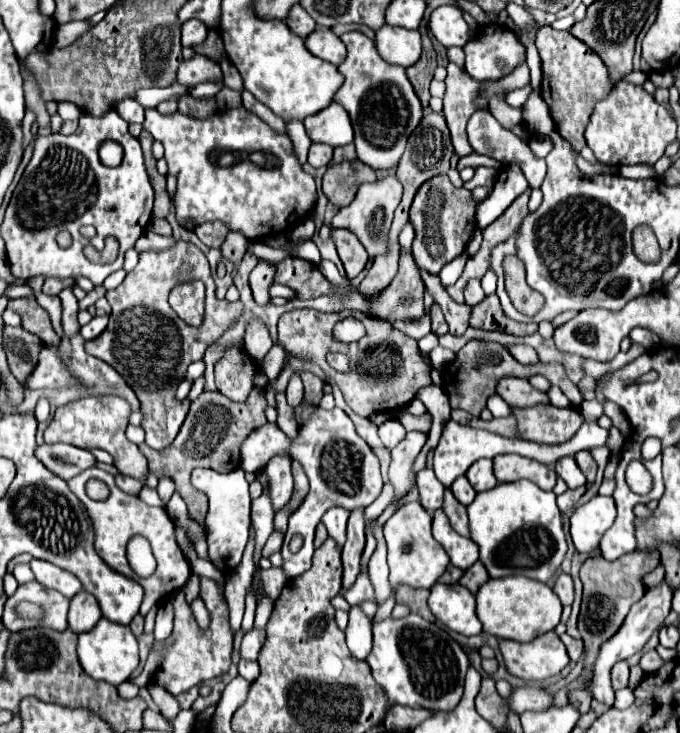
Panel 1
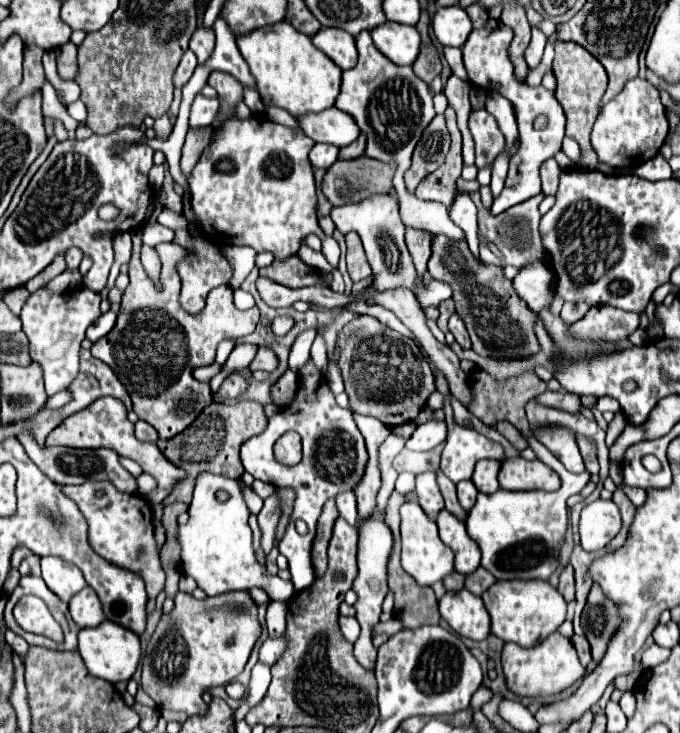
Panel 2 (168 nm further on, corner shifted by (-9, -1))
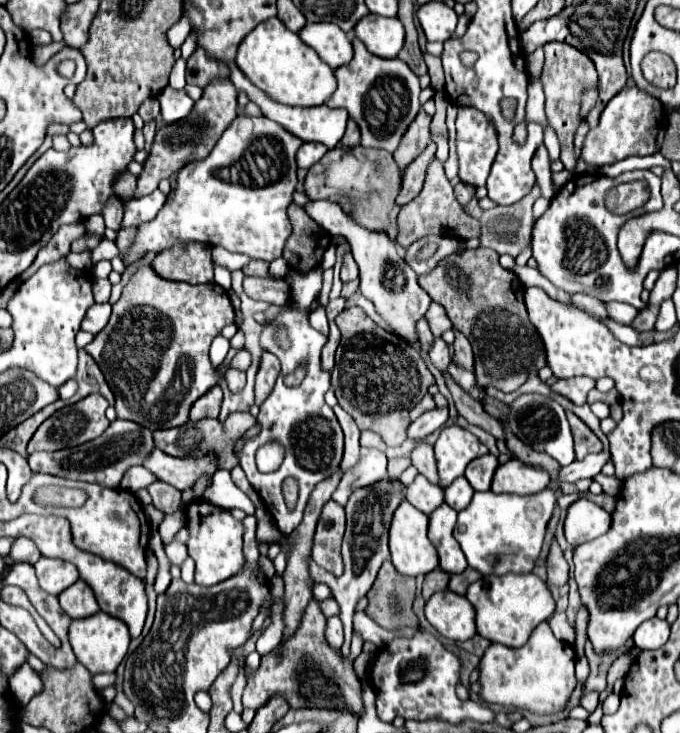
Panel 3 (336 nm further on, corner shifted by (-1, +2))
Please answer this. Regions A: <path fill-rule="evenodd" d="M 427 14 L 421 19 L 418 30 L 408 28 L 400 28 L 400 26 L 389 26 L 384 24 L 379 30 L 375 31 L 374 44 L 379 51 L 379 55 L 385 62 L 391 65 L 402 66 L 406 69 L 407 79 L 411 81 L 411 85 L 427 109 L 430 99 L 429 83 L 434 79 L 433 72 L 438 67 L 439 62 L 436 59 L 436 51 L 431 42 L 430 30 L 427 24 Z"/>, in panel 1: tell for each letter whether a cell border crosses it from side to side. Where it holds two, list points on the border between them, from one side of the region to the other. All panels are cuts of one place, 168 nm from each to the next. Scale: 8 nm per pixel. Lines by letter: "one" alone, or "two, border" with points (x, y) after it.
A: two, border (418, 30), (421, 40), (420, 56), (417, 61), (405, 68)

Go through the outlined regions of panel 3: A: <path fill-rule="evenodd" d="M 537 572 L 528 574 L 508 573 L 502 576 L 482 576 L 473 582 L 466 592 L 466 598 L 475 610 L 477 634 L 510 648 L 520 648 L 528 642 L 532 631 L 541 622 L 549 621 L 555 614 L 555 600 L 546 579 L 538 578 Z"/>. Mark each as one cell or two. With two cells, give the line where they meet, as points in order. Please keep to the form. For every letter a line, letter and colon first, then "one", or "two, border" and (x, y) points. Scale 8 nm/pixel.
A: one

